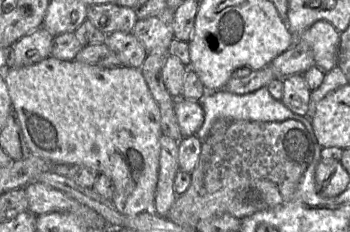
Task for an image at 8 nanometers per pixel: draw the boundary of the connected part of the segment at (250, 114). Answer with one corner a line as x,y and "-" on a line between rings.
262,87
255,92
237,95
221,89
215,92
207,92
201,101
198,101
204,111
204,121
196,136
203,141
210,135
212,124
217,119
230,121
259,121
259,122
282,122
285,120
297,120
302,122
309,133
313,133
311,119
291,112
282,101
275,100
267,87

